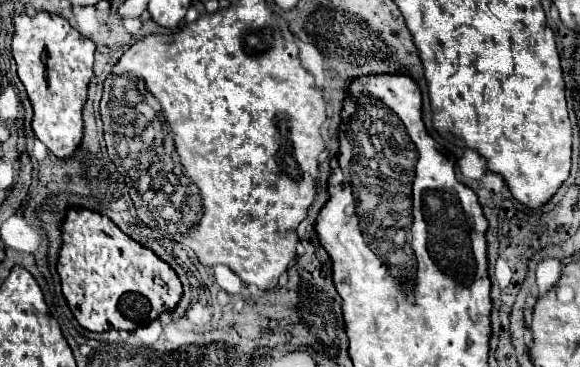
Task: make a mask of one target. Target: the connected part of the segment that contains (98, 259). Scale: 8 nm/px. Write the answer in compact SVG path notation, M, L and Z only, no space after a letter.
M68 206L60 232L62 232L62 246L56 268L62 280L62 294L82 328L90 332L106 332L112 328L136 330L138 326L144 326L150 320L158 318L160 312L172 310L180 302L182 284L176 272L164 260L160 260L152 250L126 236L114 222L108 222L104 214L96 214L94 210L82 206Z

